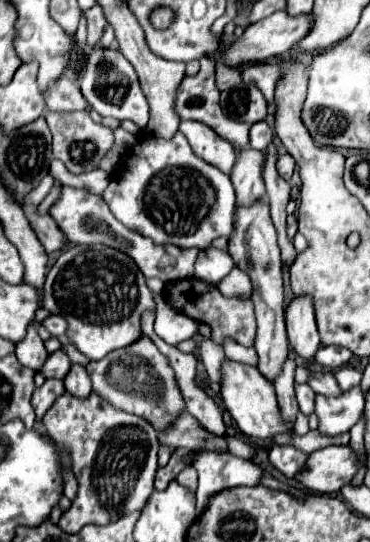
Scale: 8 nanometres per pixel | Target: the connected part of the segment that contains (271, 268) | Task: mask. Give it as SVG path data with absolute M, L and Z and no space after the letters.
M257 200L249 206L237 206L233 214L233 234L227 244L227 252L231 254L235 266L249 274L253 284L253 306L257 316L257 340L255 350L259 354L259 372L265 374L265 378L275 380L275 376L281 372L281 366L285 358L289 356L289 342L285 332L285 302L283 302L283 266L277 246L277 234L275 226L271 222L269 204L265 200Z

